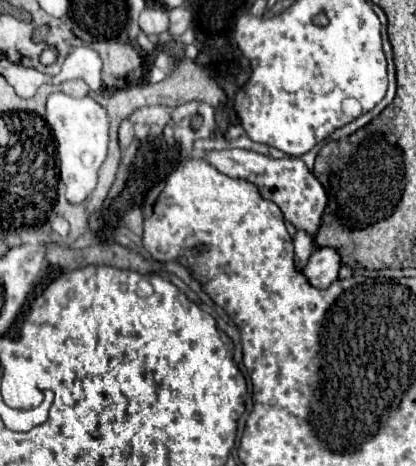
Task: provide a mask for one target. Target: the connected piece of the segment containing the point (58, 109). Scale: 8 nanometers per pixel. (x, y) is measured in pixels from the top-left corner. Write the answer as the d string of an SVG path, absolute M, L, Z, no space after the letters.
M55 92L47 98L47 122L51 124L57 140L59 178L65 182L66 198L72 204L80 203L93 192L97 184L97 170L107 156L109 142L109 118L105 108L91 96L73 98L63 92Z

